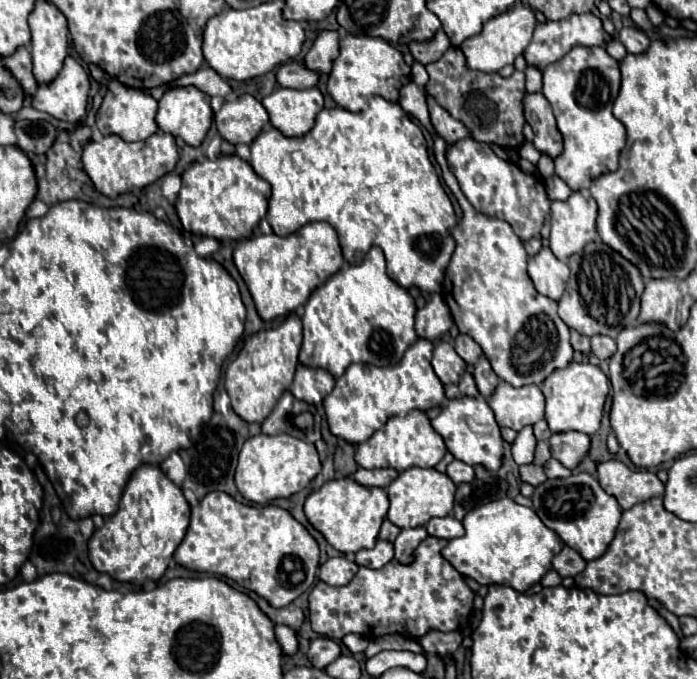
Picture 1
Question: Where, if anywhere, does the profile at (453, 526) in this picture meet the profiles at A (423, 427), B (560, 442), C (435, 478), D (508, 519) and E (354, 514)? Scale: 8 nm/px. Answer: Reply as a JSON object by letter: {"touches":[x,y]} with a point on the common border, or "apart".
{"A":"apart","B":"apart","C":{"touches":[436,516]},"D":{"touches":[459,536]},"E":"apart"}

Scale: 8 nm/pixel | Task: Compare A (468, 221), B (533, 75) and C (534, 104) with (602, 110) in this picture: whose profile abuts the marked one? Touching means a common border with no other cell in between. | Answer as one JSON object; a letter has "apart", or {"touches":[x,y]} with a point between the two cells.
{"A":"apart","B":{"touches":[542,81]},"C":{"touches":[556,123]}}

